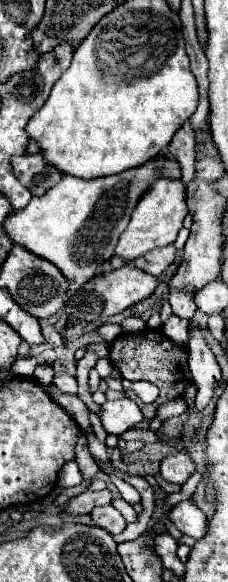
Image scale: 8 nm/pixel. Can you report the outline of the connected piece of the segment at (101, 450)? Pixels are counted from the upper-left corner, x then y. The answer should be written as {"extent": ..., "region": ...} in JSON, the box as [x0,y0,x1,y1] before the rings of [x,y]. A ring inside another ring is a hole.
{"extent":[87,434,109,460],"region":[[[91,434],[87,438],[89,438],[89,452],[91,452],[91,456],[97,458],[97,460],[109,460],[107,446],[101,444],[97,438],[91,438]]]}

